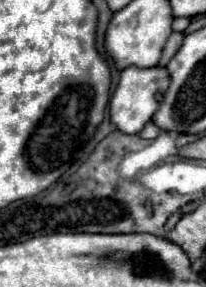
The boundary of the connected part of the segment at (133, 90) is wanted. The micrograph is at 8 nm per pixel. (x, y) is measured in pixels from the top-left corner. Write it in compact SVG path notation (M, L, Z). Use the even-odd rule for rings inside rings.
M127 67L127 69L123 69L121 77L119 77L119 83L117 83L117 87L115 87L115 91L109 99L109 119L111 119L111 123L121 133L137 135L159 107L159 103L155 99L155 93L165 91L167 85L169 85L167 69L161 69L161 67L149 67L149 69Z

